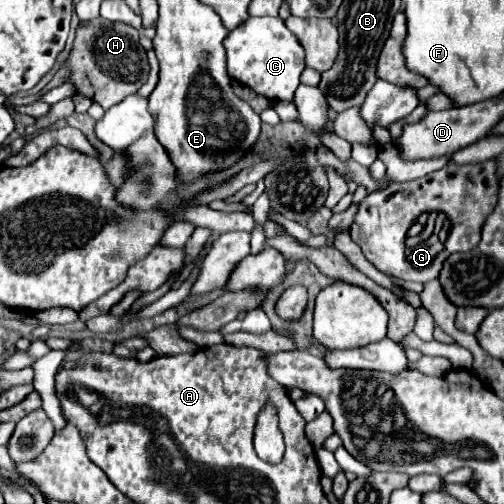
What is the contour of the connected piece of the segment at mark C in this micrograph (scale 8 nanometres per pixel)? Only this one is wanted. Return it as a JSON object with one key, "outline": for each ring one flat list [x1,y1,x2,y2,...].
{"outline":[[248,17,240,27,230,31,224,39,224,49,232,79,272,101,292,103,292,95,300,85,300,73,306,67,304,49,280,17]]}

